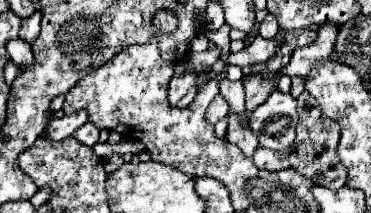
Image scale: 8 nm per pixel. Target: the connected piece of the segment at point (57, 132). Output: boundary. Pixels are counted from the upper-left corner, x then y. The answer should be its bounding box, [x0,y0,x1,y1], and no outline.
[48,110,88,140]

